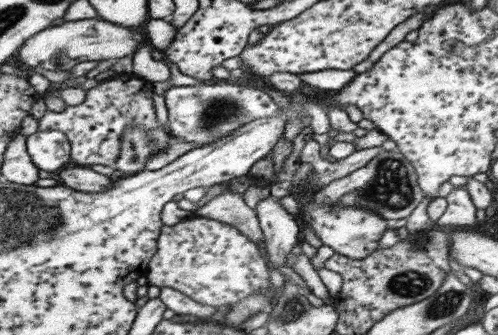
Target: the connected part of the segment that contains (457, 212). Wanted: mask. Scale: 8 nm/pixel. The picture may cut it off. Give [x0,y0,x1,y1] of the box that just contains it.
[436,187,475,228]

